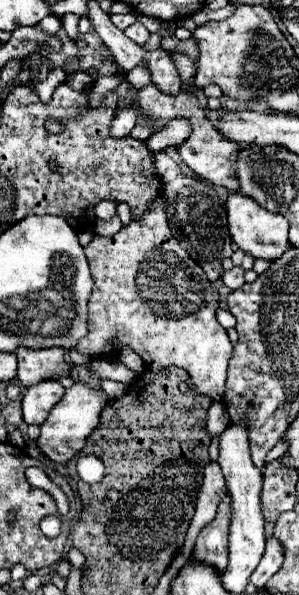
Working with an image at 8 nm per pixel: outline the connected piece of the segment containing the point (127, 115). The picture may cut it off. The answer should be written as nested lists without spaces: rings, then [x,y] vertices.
[[[124,106],[124,108],[120,110],[120,114],[114,118],[112,128],[110,128],[110,134],[112,134],[114,138],[118,138],[118,136],[120,136],[120,138],[122,138],[122,136],[128,136],[130,130],[134,128],[136,120],[138,120],[136,106]]]

